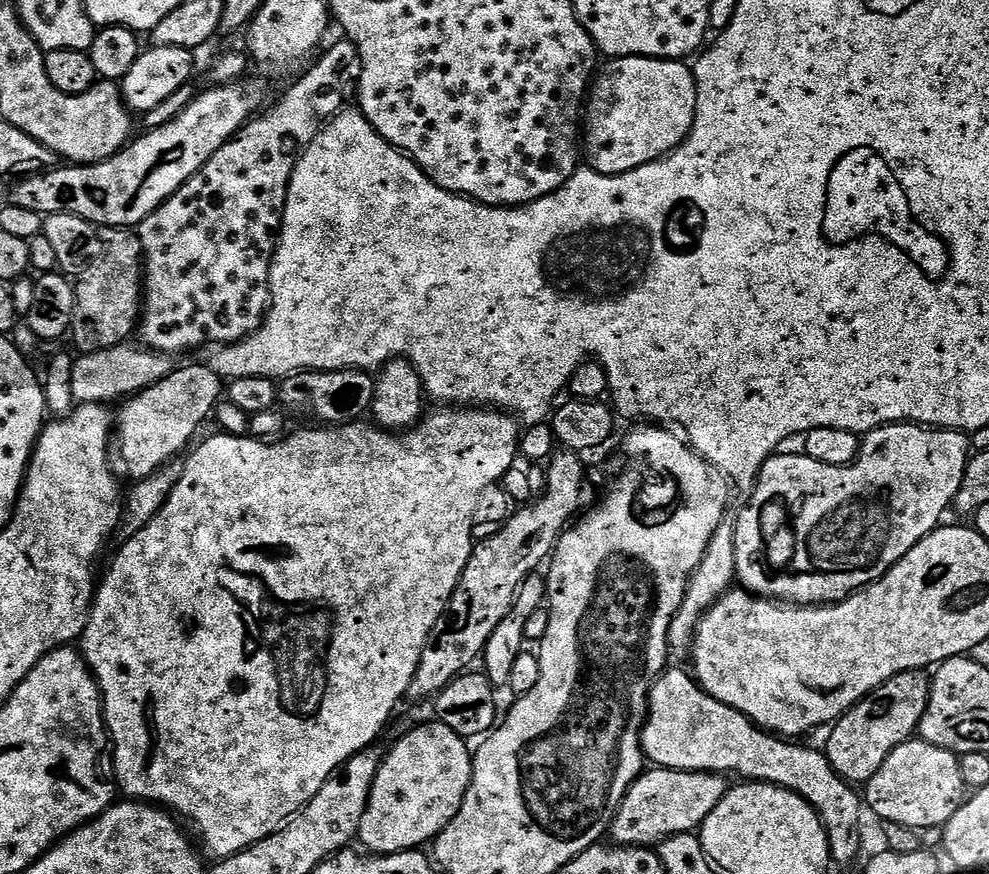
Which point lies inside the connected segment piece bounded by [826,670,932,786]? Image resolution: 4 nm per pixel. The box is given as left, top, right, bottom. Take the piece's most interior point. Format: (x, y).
(863, 738)

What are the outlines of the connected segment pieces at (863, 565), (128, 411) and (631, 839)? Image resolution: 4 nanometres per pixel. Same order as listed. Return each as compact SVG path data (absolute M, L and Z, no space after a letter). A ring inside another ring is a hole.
M901 422L898 424L884 424L863 437L860 445L860 455L852 464L846 466L826 466L826 462L814 462L814 458L797 454L797 456L780 456L774 454L760 468L760 475L751 489L752 497L748 505L740 512L740 517L734 520L736 525L736 580L739 587L753 596L781 600L789 604L805 606L819 606L822 604L836 604L845 600L854 592L876 580L881 580L904 555L909 552L922 538L941 527L944 511L953 507L958 490L962 486L962 478L966 474L966 466L970 459L970 440L959 430L937 430L931 426Z
M207 363L177 367L151 387L131 397L118 416L118 444L122 460L132 476L144 479L171 463L190 442L204 420L213 415L223 397L223 377Z
M649 767L641 772L639 778L630 786L630 790L622 798L616 817L612 819L610 836L617 845L625 848L642 848L659 845L661 840L669 840L683 832L695 833L704 820L722 802L728 793L730 784L719 772L679 772L673 768Z

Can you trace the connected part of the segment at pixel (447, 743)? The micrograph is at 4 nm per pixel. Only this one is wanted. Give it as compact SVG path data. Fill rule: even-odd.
M420 722L415 725L416 729L413 730L409 736L404 736L392 749L389 750L388 756L383 757L378 774L374 778L374 786L372 787L372 793L368 799L368 805L366 806L366 814L362 818L360 823L360 831L358 833L359 843L364 843L369 853L379 854L382 856L389 856L395 852L410 852L419 849L420 844L427 845L429 842L435 841L436 835L445 828L450 821L458 814L458 810L462 806L462 802L466 798L466 790L472 785L472 758L473 753L470 751L470 744L465 737L460 736L454 730L450 730L450 726L439 722Z

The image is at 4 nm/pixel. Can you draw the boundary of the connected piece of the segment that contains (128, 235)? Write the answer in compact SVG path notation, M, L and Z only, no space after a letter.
M107 228L103 231L105 243L100 259L93 267L92 273L81 277L76 287L76 317L73 320L72 339L78 344L77 351L100 352L102 349L115 348L125 343L135 333L142 312L143 295L143 248L139 235L129 229Z

